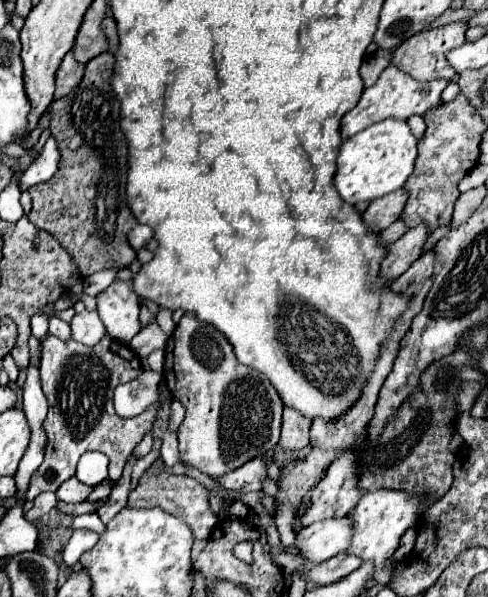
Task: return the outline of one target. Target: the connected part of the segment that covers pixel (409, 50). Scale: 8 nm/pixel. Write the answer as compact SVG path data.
M454 21L454 23L444 25L444 27L418 33L418 35L406 39L406 41L396 49L394 59L392 59L392 65L396 65L400 71L408 73L408 75L410 75L412 79L416 79L416 81L432 81L432 79L446 79L446 81L450 81L450 79L456 75L456 71L454 71L454 67L450 67L450 63L446 61L446 53L466 41L466 39L464 39L466 29L468 29L468 23L466 23L466 21Z

